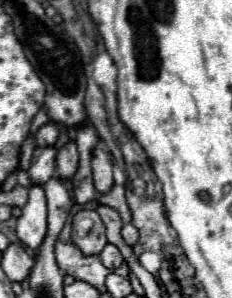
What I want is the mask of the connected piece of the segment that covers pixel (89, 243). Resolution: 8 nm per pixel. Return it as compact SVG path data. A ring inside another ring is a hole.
M80 212L76 218L90 218L92 228L86 234L80 234L78 230L72 232L72 242L84 252L84 254L100 254L106 246L106 228L98 216L98 212Z

